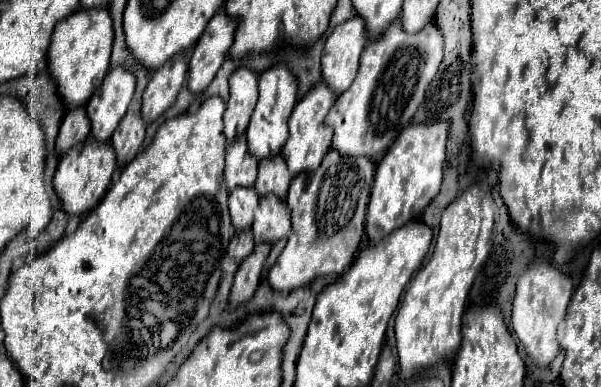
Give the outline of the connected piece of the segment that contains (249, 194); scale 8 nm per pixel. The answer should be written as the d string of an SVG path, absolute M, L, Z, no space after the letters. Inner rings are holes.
M236 187L230 193L228 199L228 207L230 207L230 217L232 217L232 225L234 231L246 231L252 225L254 219L254 211L258 207L258 195L252 187Z

